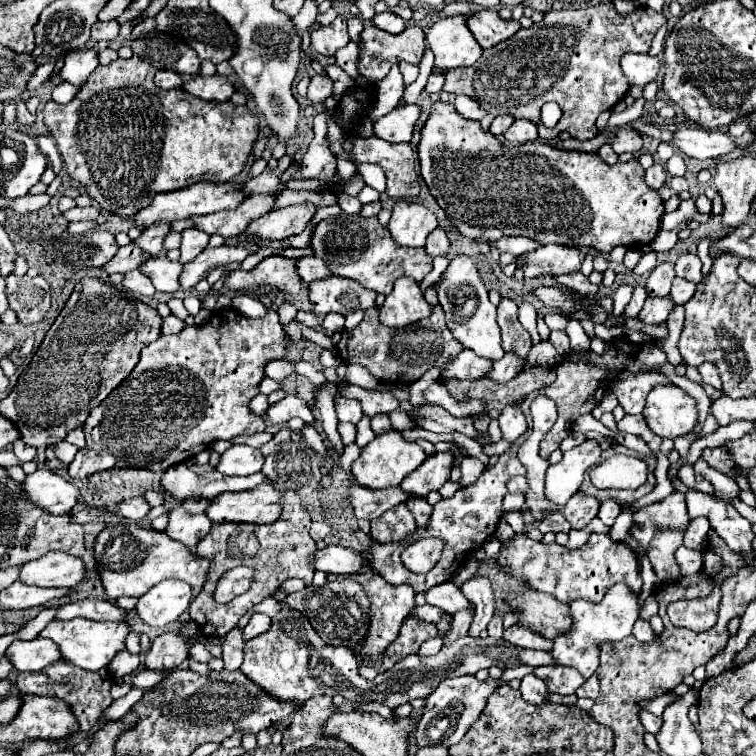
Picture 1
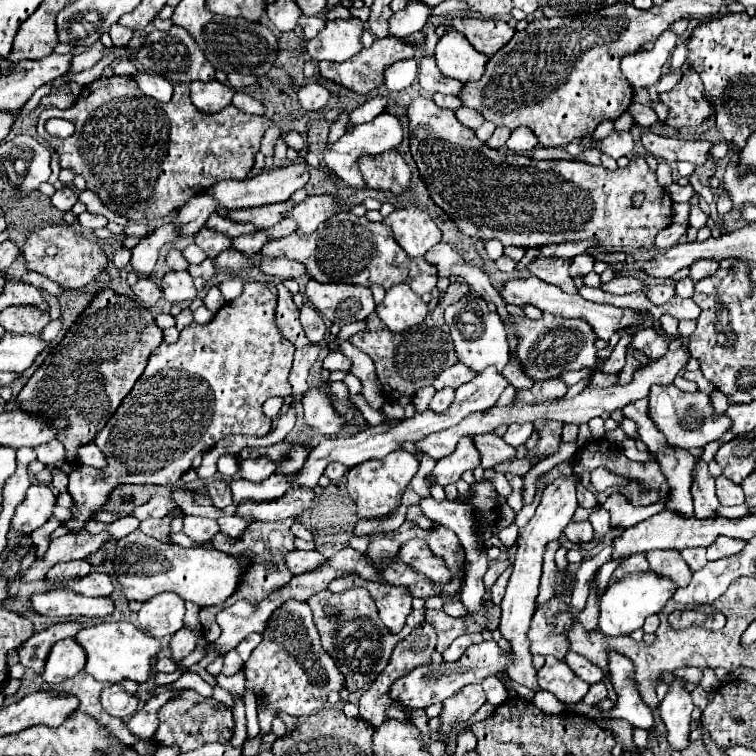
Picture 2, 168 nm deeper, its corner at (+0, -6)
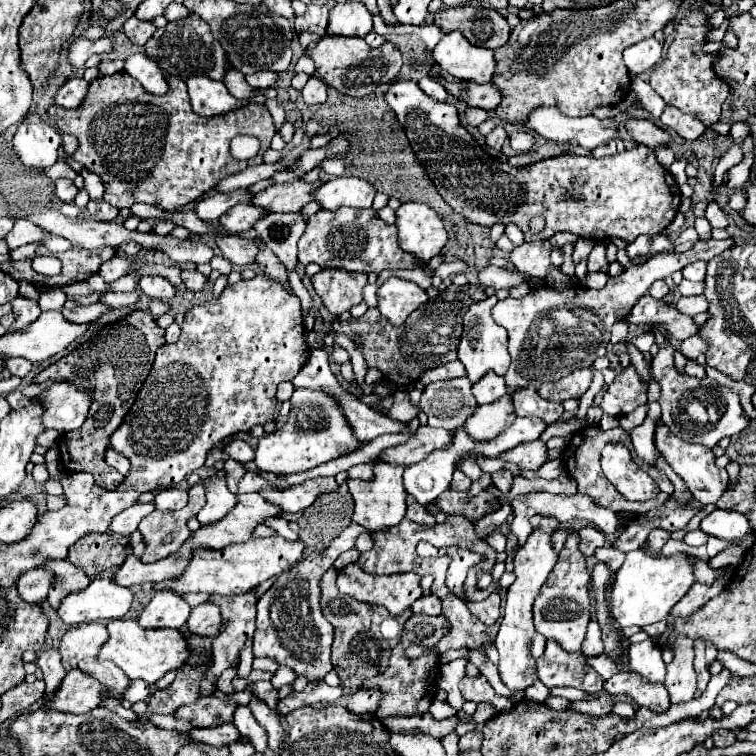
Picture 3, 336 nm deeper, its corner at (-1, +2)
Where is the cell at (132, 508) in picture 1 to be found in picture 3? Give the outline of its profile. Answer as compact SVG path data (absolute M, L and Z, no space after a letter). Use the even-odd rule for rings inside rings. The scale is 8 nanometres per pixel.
M161 489L159 493L155 493L155 509L159 511L175 511L175 509L183 509L187 505L187 491L185 489Z

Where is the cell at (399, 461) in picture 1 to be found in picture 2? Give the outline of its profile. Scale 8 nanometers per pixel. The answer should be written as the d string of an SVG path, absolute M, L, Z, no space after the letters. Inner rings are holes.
M402 449L392 451L384 459L366 461L358 467L350 469L348 475L348 493L352 501L356 503L356 515L360 519L382 519L390 517L400 507L400 499L404 495L404 489L408 487L410 479L418 471L418 459L412 453L406 453Z

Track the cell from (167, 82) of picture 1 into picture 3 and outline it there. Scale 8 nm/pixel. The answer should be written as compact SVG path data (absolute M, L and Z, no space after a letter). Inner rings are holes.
M135 53L125 61L125 71L137 79L145 91L153 93L153 95L165 95L169 91L167 79L163 75L163 71L157 67L157 63L153 59L149 59L143 53Z

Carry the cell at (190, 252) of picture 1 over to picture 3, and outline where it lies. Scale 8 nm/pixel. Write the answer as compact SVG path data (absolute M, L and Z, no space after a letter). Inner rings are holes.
M235 205L231 207L227 213L223 213L219 217L219 225L221 229L225 229L227 233L231 235L237 235L237 233L243 233L243 231L249 231L253 227L253 223L263 217L265 211L259 211L259 207L251 207L251 205Z

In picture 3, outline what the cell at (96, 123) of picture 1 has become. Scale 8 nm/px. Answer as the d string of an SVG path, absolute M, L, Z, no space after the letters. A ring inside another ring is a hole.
M113 73L107 77L97 77L91 81L85 101L75 109L63 109L59 105L51 105L47 109L49 119L55 123L59 133L75 135L79 141L77 151L71 155L73 161L81 163L91 173L99 175L105 185L105 201L117 209L131 207L133 203L149 203L163 211L175 211L183 205L199 199L207 193L219 179L239 173L251 165L263 163L263 153L269 149L271 137L275 135L275 123L271 113L257 103L239 107L225 115L201 117L191 109L187 85L181 79L169 79L169 93L163 97L145 93L143 87L131 79L127 73ZM235 135L255 135L261 141L261 149L257 157L251 161L237 161L229 153L229 143Z

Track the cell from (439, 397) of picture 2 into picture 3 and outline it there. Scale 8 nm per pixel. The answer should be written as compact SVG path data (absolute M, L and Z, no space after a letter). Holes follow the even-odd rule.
M467 377L431 383L425 387L421 401L421 411L427 415L431 427L457 429L465 423L467 415L475 411L477 403L471 395L471 381Z

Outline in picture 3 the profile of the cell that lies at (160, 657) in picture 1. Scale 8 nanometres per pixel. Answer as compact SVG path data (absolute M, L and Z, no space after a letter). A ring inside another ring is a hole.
M203 603L191 609L191 615L187 619L189 633L201 637L215 637L219 633L219 625L221 625L221 613L219 607L213 603Z

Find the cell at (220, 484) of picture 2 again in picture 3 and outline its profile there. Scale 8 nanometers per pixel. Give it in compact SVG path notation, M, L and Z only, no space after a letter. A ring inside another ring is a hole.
M227 459L225 461L225 475L227 475L227 487L231 493L237 493L237 483L239 479L245 475L245 467L233 459Z

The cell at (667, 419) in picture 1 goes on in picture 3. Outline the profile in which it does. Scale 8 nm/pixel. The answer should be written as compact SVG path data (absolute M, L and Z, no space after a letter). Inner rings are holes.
M669 339L669 343L659 347L659 353L655 355L655 361L653 361L653 373L655 373L655 381L661 385L661 397L659 397L659 405L663 411L661 421L677 437L681 437L689 443L701 443L705 447L713 447L723 437L731 437L731 435L735 435L747 427L749 417L743 413L743 409L739 405L739 397L731 389L721 387L707 377L697 379L697 377L677 373L675 365L673 365L673 343L671 343L671 339ZM691 399L699 401L705 407L705 413L707 413L705 417L689 417L687 415L687 403Z

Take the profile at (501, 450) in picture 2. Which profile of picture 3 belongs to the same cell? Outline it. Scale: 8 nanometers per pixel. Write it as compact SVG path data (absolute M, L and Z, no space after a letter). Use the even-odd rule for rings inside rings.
M531 441L531 443L521 443L505 453L499 455L499 459L503 461L511 461L515 465L519 465L521 469L539 469L545 463L545 453L547 447L543 441Z

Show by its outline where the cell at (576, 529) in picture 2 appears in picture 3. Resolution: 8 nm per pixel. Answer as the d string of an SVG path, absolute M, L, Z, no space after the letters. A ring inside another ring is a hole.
M583 527L577 531L579 535L579 549L583 555L593 555L595 547L603 547L605 545L605 533L595 529L595 527Z

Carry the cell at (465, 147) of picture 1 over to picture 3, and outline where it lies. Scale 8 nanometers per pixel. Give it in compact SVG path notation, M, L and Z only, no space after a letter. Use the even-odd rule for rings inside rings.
M399 81L389 87L385 99L439 195L469 223L491 227L501 217L503 225L517 225L525 233L525 241L545 241L557 231L571 231L593 241L621 237L631 243L639 235L661 233L679 211L681 191L647 147L637 145L603 159L565 153L527 167L515 167L507 159L491 157L473 139L461 125L453 103L427 97L417 83ZM537 215L545 217L545 229L531 233L529 221Z

